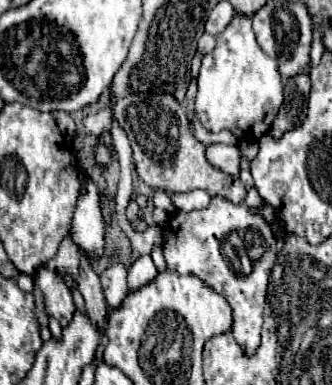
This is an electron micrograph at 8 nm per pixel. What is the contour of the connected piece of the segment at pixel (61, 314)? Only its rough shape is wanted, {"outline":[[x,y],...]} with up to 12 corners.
{"outline":[[42,264],[34,282],[44,294],[48,316],[66,326],[76,306],[56,270]]}

